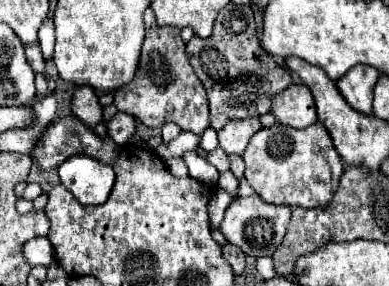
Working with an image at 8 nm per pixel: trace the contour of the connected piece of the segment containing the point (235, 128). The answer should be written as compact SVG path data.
M258 117L240 119L240 121L234 119L234 123L228 123L224 129L218 131L220 147L228 155L232 155L232 153L242 155L244 149L246 149L246 145L248 145L248 141L250 141L250 137L254 133L258 133L260 129L262 129L262 125L260 125L260 119Z

